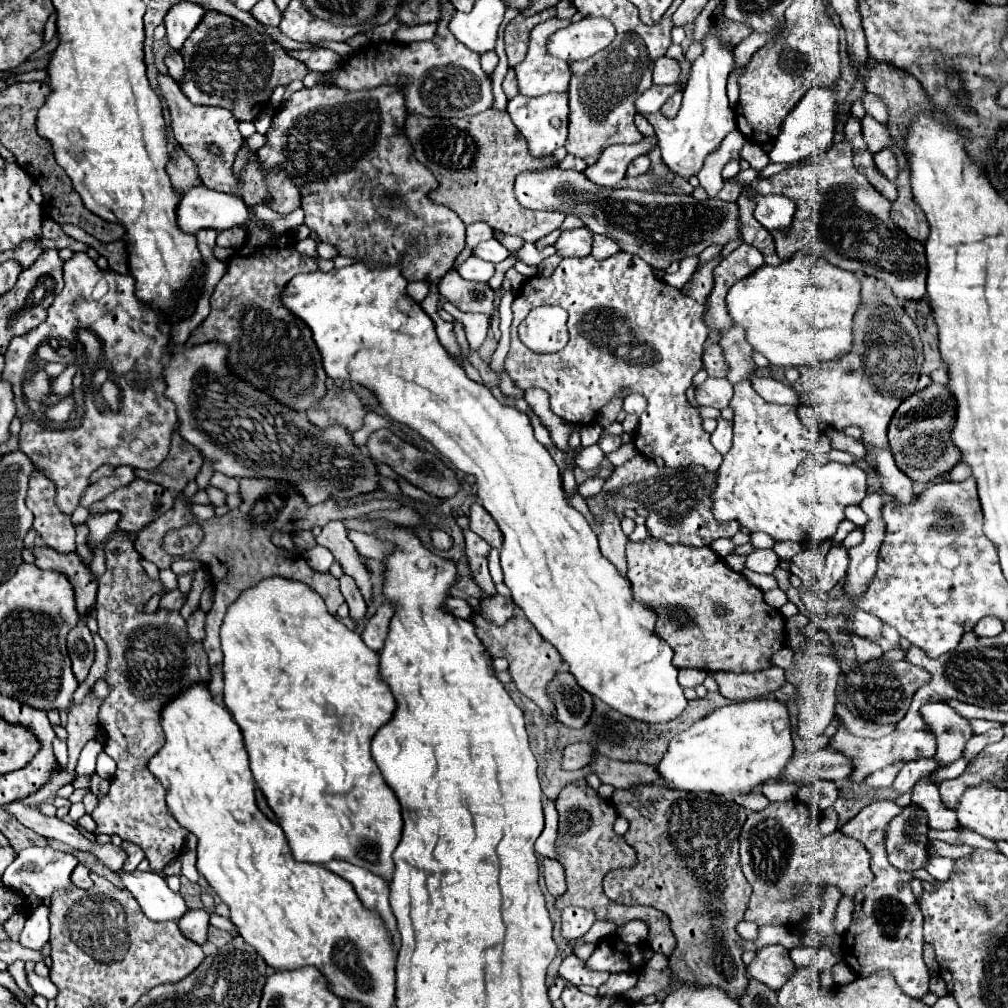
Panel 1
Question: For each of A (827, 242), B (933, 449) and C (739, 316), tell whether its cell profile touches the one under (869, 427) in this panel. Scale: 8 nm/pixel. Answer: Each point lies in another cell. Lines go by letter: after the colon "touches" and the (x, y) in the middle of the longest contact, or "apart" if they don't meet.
A: touches (884, 282)
B: touches (892, 417)
C: touches (851, 323)

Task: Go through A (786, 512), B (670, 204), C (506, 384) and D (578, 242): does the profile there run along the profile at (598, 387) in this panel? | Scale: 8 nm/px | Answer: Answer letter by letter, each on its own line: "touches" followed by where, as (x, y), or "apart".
A: touches (720, 464)
B: touches (640, 258)
C: touches (513, 380)
D: touches (577, 256)

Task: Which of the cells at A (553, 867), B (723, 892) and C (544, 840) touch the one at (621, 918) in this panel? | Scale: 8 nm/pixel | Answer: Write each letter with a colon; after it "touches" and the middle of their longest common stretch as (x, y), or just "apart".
A: touches (564, 877)
B: touches (637, 905)
C: touches (557, 830)

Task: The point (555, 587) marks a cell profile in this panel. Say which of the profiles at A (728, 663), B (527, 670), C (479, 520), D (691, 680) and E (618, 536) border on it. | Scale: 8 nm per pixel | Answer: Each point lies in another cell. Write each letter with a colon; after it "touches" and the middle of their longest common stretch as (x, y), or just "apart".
A: touches (655, 622)
B: touches (544, 638)
C: touches (494, 520)
D: touches (678, 681)
E: touches (606, 557)

